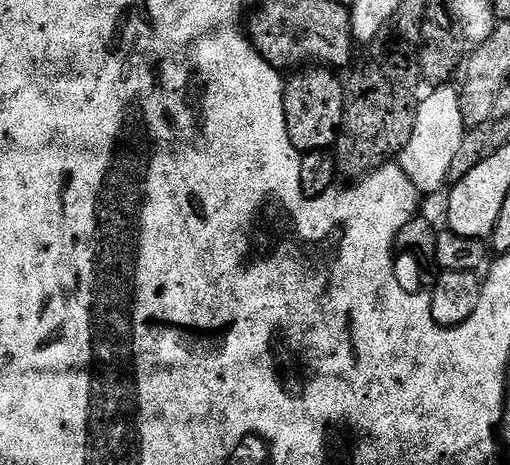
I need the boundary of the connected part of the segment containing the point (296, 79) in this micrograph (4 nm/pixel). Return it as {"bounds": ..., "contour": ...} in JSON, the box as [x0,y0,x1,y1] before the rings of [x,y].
{"bounds":[284,66,346,154],"contour":[[[308,66],[289,76],[292,77],[287,77],[284,85],[284,109],[290,142],[302,154],[331,149],[340,133],[346,107],[346,92],[344,96],[344,88],[336,77],[339,75],[323,66]]]}

